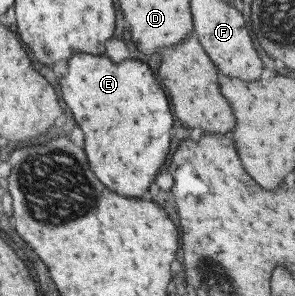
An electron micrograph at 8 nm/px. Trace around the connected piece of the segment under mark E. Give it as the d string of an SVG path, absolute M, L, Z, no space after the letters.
M77 52L68 64L68 74L62 77L60 85L62 100L72 110L76 124L84 132L84 152L88 156L88 164L96 178L114 190L120 196L144 196L144 192L152 186L156 174L160 172L166 156L170 152L170 130L172 130L172 112L170 102L154 78L148 64L138 60L124 60L114 63L108 55L88 56Z

